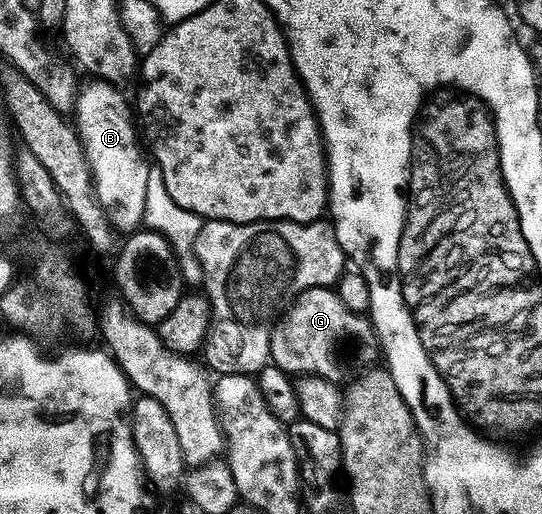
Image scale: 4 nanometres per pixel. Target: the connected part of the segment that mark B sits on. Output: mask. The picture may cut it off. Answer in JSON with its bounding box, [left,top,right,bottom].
[74,80,150,232]

